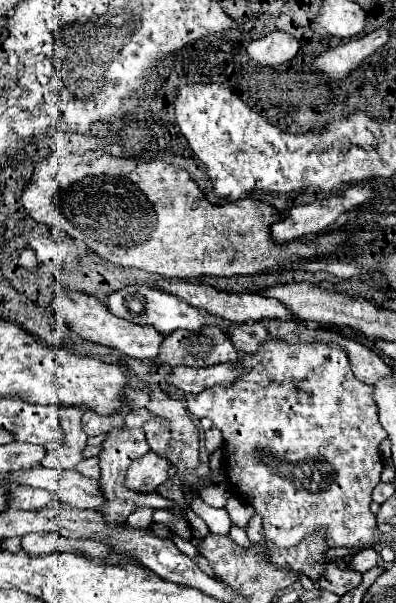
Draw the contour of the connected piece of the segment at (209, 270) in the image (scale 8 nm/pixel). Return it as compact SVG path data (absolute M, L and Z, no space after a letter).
M53 151L47 159L35 165L33 177L23 189L21 205L37 223L41 221L41 207L51 207L51 227L65 229L69 235L83 239L99 257L121 267L137 267L167 279L195 279L199 275L255 275L297 261L309 261L319 255L336 253L347 247L349 240L347 237L341 241L341 233L323 233L315 241L299 239L279 245L271 239L271 225L277 223L283 213L271 205L249 197L225 205L213 205L185 169L161 161L133 163L105 151Z

